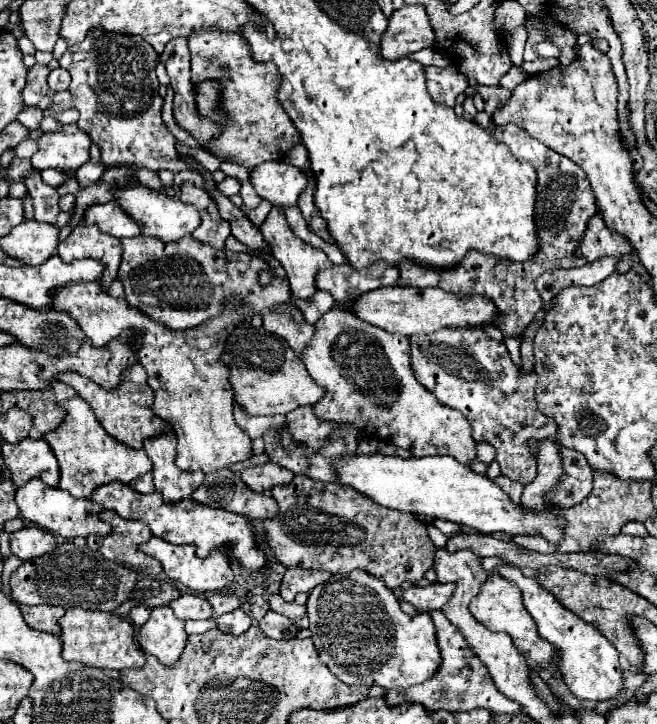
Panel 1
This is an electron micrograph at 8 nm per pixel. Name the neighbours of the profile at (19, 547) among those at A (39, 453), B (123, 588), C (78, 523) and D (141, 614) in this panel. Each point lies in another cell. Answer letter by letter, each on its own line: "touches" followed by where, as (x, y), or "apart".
A: apart
B: touches (41, 555)
C: touches (43, 529)
D: apart

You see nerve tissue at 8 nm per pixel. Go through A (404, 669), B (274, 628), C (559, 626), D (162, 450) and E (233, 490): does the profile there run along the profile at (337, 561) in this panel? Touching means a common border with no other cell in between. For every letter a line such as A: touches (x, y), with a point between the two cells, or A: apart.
A: touches (369, 573)
B: apart
C: apart
D: apart
E: touches (276, 506)

